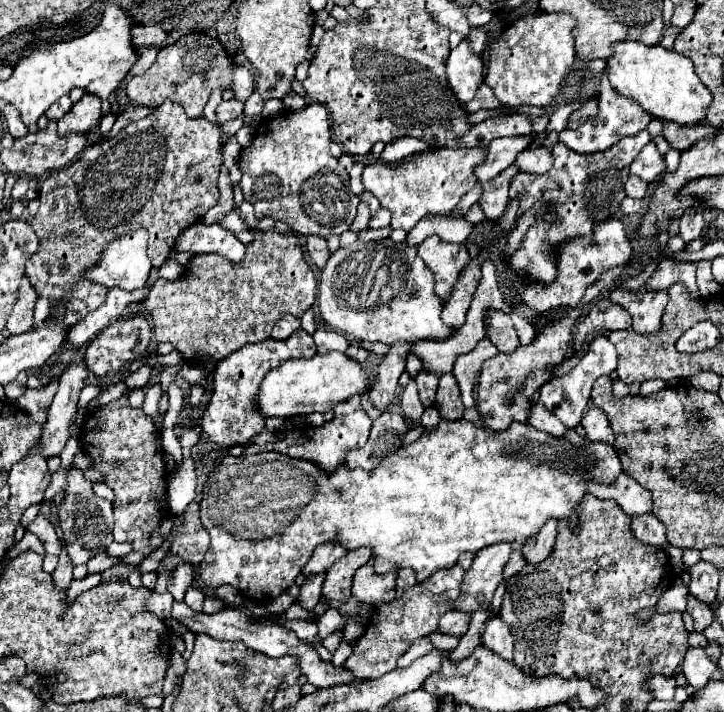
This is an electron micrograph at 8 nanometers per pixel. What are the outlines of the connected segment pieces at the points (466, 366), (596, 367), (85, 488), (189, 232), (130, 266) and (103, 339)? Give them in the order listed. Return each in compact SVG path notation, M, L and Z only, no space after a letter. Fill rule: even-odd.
M482 339L470 353L456 357L452 375L456 377L458 387L462 391L464 407L474 407L474 383L480 373L480 367L484 365L484 361L488 361L496 353L498 353L498 349L488 339Z
M596 337L590 341L584 357L580 359L580 363L566 375L562 377L554 377L550 379L548 383L542 385L540 389L540 401L544 403L544 407L554 413L566 427L576 427L582 419L582 415L586 413L588 405L590 405L590 391L592 391L592 385L598 377L602 375L610 375L614 369L616 369L616 361L618 361L618 355L616 355L616 349L614 345L608 341L608 337Z
M70 469L68 471L68 487L64 489L66 499L60 507L60 529L64 533L66 541L66 551L72 559L74 565L86 565L90 557L98 555L104 545L110 545L112 539L112 503L106 499L100 499L92 491L92 481L86 481L82 477L80 469Z
M194 223L186 227L176 239L176 251L189 252L193 255L218 253L228 257L232 265L242 261L246 247L222 225L204 225Z
M138 229L116 239L102 253L100 263L94 269L88 269L86 277L106 285L108 289L112 287L120 287L124 291L142 289L148 281L148 273L152 267L146 255L146 245L148 245L146 229Z
M144 315L118 319L112 325L108 325L106 329L102 329L88 343L86 353L84 353L84 365L98 379L102 379L106 375L112 375L112 373L120 373L124 369L124 365L132 363L134 359L138 359L146 353L146 349L150 345L150 337L152 337L152 329L150 329L150 323L144 319Z

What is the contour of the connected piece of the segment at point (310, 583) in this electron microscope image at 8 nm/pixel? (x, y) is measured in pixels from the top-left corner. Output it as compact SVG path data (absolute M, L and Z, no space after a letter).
M318 575L318 577L310 577L306 579L306 583L300 587L300 597L298 597L298 605L306 611L312 611L318 601L320 601L320 589L322 589L322 581L324 581L324 575Z

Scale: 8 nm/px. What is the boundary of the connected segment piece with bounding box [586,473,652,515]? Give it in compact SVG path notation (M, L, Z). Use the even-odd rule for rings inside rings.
M622 473L614 483L596 483L588 481L588 493L598 499L614 499L628 515L642 515L652 511L650 493L640 487L634 479Z

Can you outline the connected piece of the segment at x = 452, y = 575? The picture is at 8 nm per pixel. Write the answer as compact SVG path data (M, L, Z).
M454 565L450 569L442 569L432 577L418 583L414 579L412 569L400 569L396 577L396 599L390 603L376 605L362 639L356 643L350 659L346 659L344 667L350 669L356 677L378 679L396 667L396 659L422 635L438 629L438 619L448 611L454 611L454 601L458 599L464 569Z

